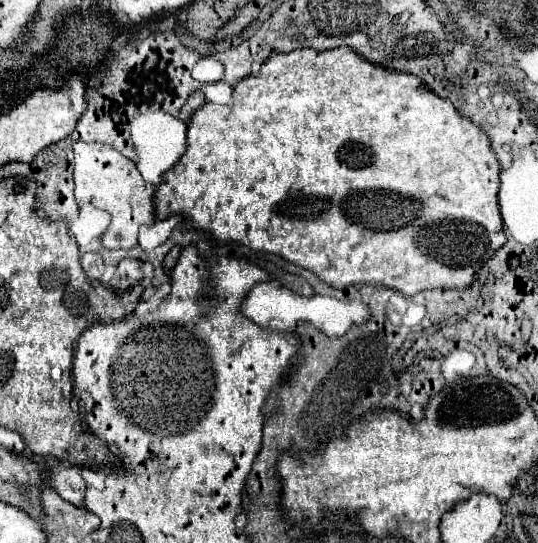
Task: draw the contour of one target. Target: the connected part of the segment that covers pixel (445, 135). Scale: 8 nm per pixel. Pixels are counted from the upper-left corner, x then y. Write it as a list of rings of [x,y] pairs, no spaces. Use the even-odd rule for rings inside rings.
[[[349,47],[329,49],[323,53],[315,49],[297,49],[291,53],[275,53],[259,75],[241,79],[233,87],[229,105],[205,103],[191,115],[187,127],[187,151],[173,169],[163,173],[155,191],[155,215],[157,219],[181,215],[195,229],[209,233],[219,243],[235,241],[255,251],[275,253],[293,265],[313,271],[321,281],[335,289],[345,289],[355,283],[379,283],[403,295],[415,295],[425,289],[463,291],[473,283],[475,271],[483,267],[483,263],[507,241],[497,203],[499,171],[501,167],[487,135],[473,121],[465,119],[451,101],[441,99],[427,89],[421,79],[369,63]]]

